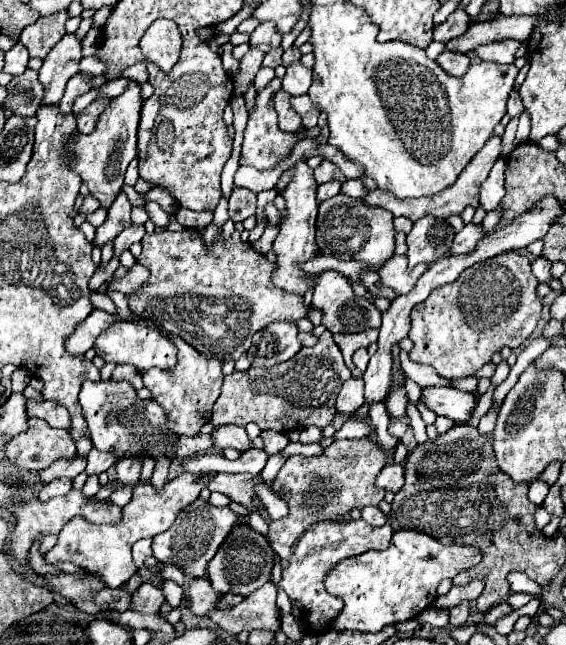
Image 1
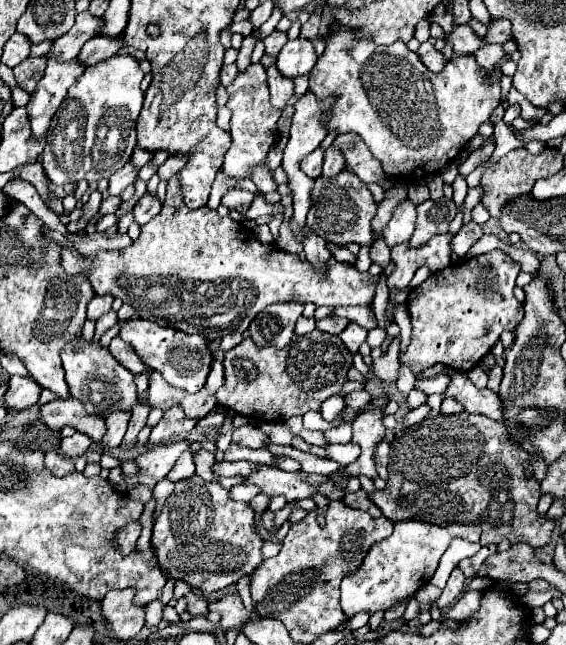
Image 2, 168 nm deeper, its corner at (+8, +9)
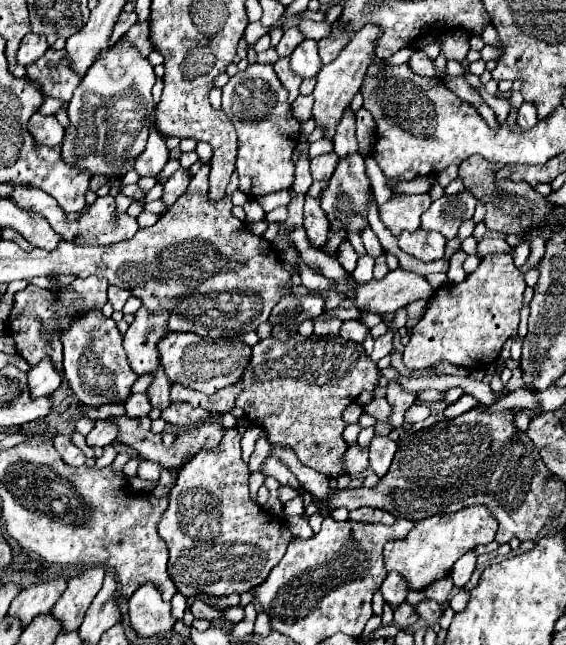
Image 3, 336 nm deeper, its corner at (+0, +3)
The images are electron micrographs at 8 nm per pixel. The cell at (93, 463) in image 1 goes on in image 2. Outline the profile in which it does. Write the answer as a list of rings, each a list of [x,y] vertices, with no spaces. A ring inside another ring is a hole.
[[[112,413],[106,417],[106,435],[100,441],[104,451],[120,447],[120,441],[122,441],[126,427],[128,427],[128,419],[130,419],[128,413]]]

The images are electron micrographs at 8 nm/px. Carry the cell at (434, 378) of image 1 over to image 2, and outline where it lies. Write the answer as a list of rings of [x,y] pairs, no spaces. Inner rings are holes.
[[[376,327],[368,332],[366,342],[370,345],[371,348],[374,348],[380,346],[386,337],[386,330]]]

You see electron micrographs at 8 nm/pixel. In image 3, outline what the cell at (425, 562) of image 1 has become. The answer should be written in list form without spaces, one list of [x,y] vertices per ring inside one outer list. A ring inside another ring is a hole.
[[[484,505],[464,507],[460,513],[434,515],[416,523],[416,527],[398,541],[388,541],[384,545],[384,565],[386,571],[398,571],[408,581],[410,591],[426,589],[432,581],[444,579],[456,559],[480,543],[494,541],[498,523],[494,515]]]

